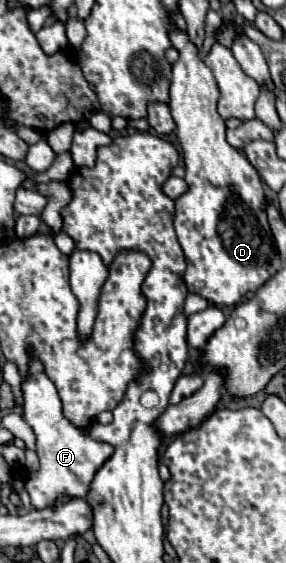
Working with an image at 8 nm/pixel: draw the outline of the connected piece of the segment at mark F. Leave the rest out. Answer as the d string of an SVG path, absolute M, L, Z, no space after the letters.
M29 347L31 351L31 361L27 363L27 369L29 369L29 375L23 379L21 383L21 391L23 391L23 417L25 421L31 425L33 433L35 433L35 439L37 439L37 455L39 455L39 471L29 475L27 481L25 481L25 489L31 497L31 505L35 509L45 509L49 507L57 497L61 495L69 495L69 497L85 497L87 491L89 491L89 485L91 485L91 479L93 475L97 473L97 469L101 467L103 461L107 461L113 453L113 447L107 445L107 443L97 443L93 441L89 435L83 435L75 425L71 425L65 417L63 417L63 411L61 411L61 399L57 395L57 389L55 385L51 383L51 379L45 375L45 367L43 363L35 357L33 349Z

